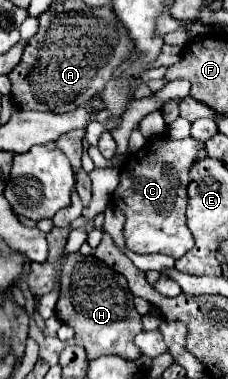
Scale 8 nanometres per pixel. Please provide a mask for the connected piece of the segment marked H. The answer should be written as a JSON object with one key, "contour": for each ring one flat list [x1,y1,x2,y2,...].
{"contour":[[53,229,47,233,48,257,45,263,31,263,29,287,35,295,45,295,55,287,55,275,61,271,61,295,57,303,57,317,75,329,75,343,83,345,89,359,99,359,103,355,119,355,123,359,135,361,141,353,133,345,133,337,143,331,141,315,135,311,133,293,121,273,107,267,93,255,85,257,81,253,65,255,63,247,69,229]]}

